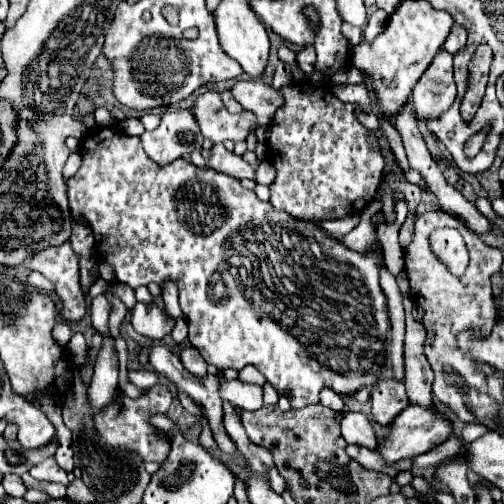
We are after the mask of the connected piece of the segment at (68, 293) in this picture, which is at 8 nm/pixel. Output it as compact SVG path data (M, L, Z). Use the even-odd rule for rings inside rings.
M70 242L36 252L28 268L42 272L54 284L56 294L64 302L62 318L76 322L84 316L86 302L84 302L84 292L80 288L78 256L70 248Z

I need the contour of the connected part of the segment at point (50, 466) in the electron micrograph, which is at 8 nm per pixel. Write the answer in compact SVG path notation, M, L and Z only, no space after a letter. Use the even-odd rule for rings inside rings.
M54 458L44 460L44 462L36 464L36 466L32 466L30 476L32 476L32 478L36 478L36 480L60 482L60 484L64 484L64 486L68 486L68 484L70 484L70 480L68 480L66 472L64 472L64 470L62 470L62 468L56 464L56 460L54 460Z

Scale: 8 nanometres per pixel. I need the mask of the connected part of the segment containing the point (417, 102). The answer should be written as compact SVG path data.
M440 50L412 90L412 104L418 120L426 124L428 120L444 114L452 106L454 98L456 84L452 76L452 54Z

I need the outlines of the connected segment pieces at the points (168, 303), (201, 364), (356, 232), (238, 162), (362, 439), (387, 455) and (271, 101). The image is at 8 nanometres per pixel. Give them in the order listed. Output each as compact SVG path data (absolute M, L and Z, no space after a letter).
M174 284L162 288L162 300L164 300L166 314L168 314L174 322L180 320L180 318L182 318L182 310L180 310L180 304L178 304L178 296L176 296L176 286L174 286Z
M188 348L188 350L182 350L180 352L180 360L182 360L182 364L184 364L184 368L188 370L188 372L192 372L194 376L206 376L206 362L204 362L204 358L192 348Z
M378 196L368 204L368 208L364 208L364 212L360 212L360 224L348 232L348 236L344 238L344 244L358 252L358 254L378 254L380 258L384 256L382 252L382 244L376 238L376 226L372 224L372 214L376 214L378 210L382 210L382 204L378 200Z
M214 144L210 150L210 160L208 160L208 168L228 174L232 178L250 178L254 180L256 168L246 164L240 156L236 156L234 152L226 150L224 144Z
M342 412L342 438L348 442L348 444L364 444L366 448L376 448L376 440L380 440L374 430L372 430L372 424L370 424L370 418L360 414L360 412Z
M408 406L404 412L400 412L392 424L390 424L390 436L386 436L376 452L384 458L386 464L396 464L404 458L414 458L418 454L424 454L432 448L436 448L438 444L442 444L444 440L448 440L452 436L452 426L446 420L446 416L442 414L432 414L432 412L424 412L424 408L414 408Z
M240 80L230 88L232 96L242 104L244 110L256 114L258 127L268 126L280 106L280 92L272 90L268 84L260 80Z

